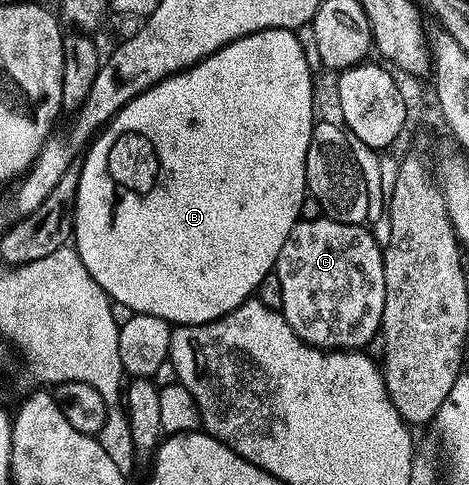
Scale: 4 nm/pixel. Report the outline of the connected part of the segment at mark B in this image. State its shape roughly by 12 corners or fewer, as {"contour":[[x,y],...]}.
{"contour":[[233,40],[88,150],[114,303],[237,309],[307,198],[311,64]]}

